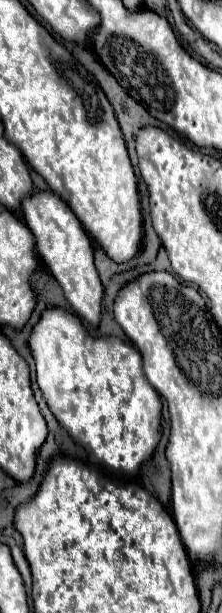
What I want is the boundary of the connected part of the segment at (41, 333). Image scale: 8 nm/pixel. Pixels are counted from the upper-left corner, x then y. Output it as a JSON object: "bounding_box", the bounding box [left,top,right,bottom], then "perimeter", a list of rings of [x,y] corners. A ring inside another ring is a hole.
{"bounding_box":[29,307,163,473],"perimeter":[[[61,307],[43,311],[39,323],[31,331],[29,347],[35,357],[37,383],[47,405],[71,439],[79,443],[93,461],[101,461],[107,467],[125,473],[137,471],[141,463],[153,455],[163,427],[161,397],[143,375],[139,351],[133,345],[123,343],[119,337],[89,337],[81,319]]]}

